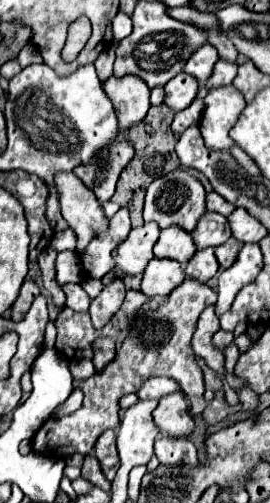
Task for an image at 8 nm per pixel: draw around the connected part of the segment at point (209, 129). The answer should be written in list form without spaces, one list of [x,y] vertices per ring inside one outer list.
[[[233,84],[209,90],[205,96],[205,110],[201,118],[201,136],[211,150],[227,150],[233,146],[229,130],[233,128],[239,112],[245,108],[243,94]]]

